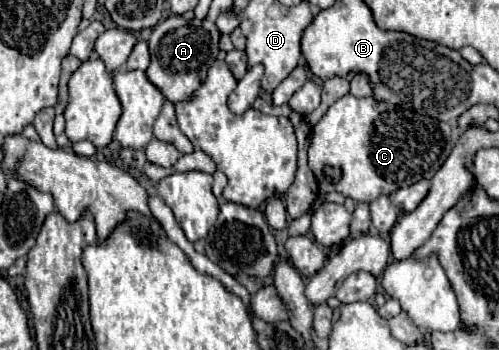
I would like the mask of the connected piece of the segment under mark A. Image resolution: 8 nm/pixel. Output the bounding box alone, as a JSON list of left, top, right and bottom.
[147,16,219,104]

